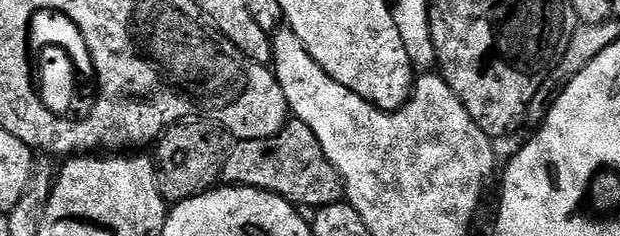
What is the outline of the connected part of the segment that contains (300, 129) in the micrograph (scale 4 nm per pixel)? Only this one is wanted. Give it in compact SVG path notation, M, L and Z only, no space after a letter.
M296 118L271 138L237 140L223 166L221 180L229 186L258 188L282 196L290 204L308 210L342 203L345 194L345 183L323 152L319 138L311 134L311 126Z

